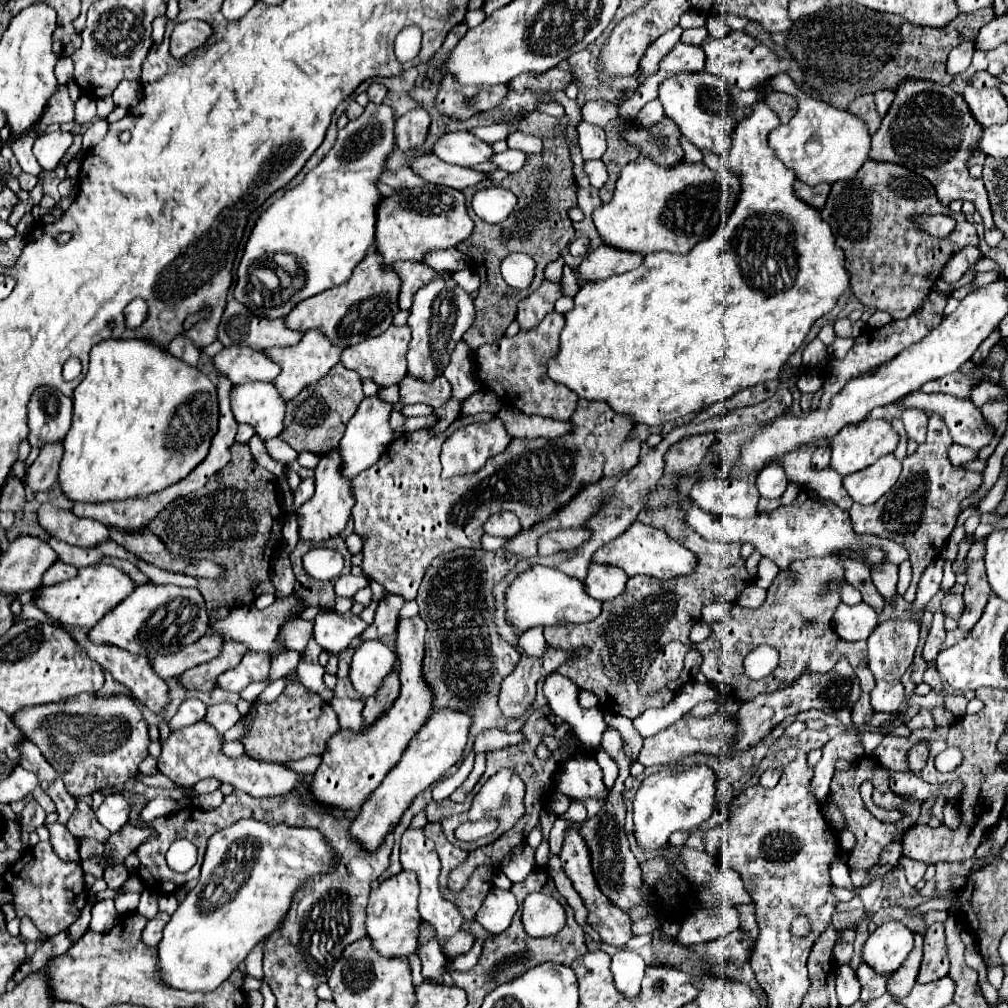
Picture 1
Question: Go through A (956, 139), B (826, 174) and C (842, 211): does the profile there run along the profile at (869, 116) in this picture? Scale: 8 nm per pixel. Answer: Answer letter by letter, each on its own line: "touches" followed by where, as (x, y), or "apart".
A: touches (878, 127)
B: touches (861, 121)
C: apart

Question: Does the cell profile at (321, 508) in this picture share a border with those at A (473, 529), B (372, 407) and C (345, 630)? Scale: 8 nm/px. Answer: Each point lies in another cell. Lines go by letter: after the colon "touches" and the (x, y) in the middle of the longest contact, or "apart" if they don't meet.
A: touches (352, 496)
B: touches (339, 466)
C: apart

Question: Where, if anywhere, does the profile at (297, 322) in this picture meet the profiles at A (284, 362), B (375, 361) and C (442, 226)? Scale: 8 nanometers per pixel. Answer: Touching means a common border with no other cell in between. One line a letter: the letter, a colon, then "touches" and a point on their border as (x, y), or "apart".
A: touches (325, 337)
B: touches (366, 338)
C: touches (380, 256)

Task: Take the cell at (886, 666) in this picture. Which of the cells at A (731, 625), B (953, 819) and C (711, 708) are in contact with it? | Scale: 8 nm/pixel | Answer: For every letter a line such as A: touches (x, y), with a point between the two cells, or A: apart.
A: touches (869, 667)
B: apart
C: apart

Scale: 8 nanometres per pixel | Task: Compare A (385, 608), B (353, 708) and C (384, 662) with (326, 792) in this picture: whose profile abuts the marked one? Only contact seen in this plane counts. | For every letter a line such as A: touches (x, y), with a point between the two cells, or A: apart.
A: touches (396, 627)
B: touches (351, 730)
C: touches (396, 656)

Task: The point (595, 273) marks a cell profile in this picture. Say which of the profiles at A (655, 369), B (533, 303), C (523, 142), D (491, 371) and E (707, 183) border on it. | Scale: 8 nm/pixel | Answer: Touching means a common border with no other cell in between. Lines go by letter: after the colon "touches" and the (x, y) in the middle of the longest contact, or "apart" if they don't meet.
A: touches (618, 274)
B: apart
C: apart
D: apart
E: touches (623, 250)

